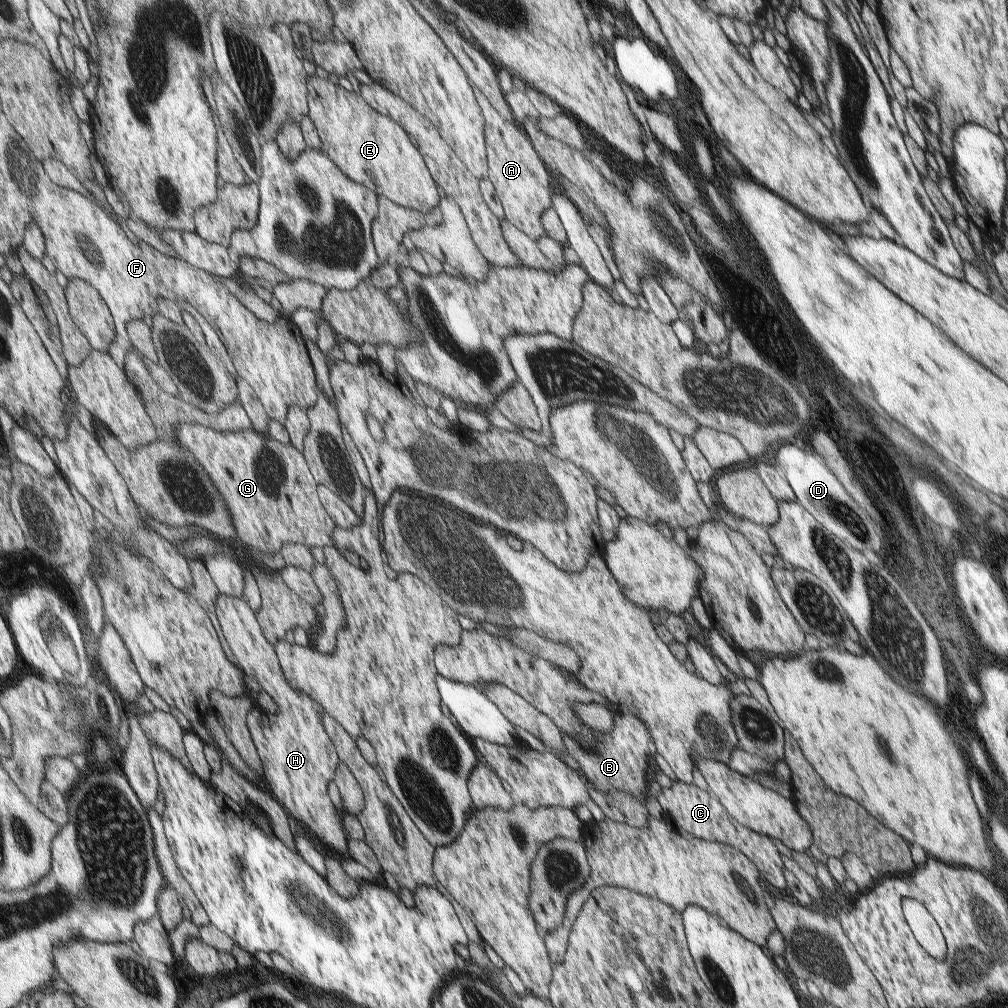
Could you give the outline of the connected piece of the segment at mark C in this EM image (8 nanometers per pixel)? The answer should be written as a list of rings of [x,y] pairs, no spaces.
[[[673,780],[670,788],[663,788],[662,792],[656,796],[661,808],[666,814],[672,816],[672,820],[683,828],[686,832],[702,840],[719,842],[737,848],[744,856],[750,858],[752,864],[762,872],[762,876],[768,880],[775,891],[786,888],[786,878],[784,878],[784,864],[778,854],[776,844],[758,832],[754,832],[738,821],[717,797],[697,787],[684,782]]]

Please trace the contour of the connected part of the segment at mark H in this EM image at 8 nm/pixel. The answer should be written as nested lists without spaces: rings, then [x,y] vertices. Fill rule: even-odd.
[[[218,595],[217,625],[231,655],[239,660],[244,672],[254,677],[261,688],[278,702],[280,714],[264,712],[255,706],[248,714],[248,728],[258,748],[264,773],[276,798],[286,806],[302,827],[316,834],[324,844],[347,854],[344,813],[330,798],[328,784],[335,781],[342,764],[322,714],[324,706],[306,692],[298,692],[286,678],[277,647],[270,642],[255,608],[243,598]]]

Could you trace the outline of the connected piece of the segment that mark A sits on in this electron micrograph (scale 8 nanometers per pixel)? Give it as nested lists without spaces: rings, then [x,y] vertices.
[[[473,87],[473,90],[482,110],[482,116],[485,117],[488,177],[500,198],[505,220],[536,241],[546,235],[540,220],[543,212],[552,207],[549,170],[538,156],[524,129],[516,122],[504,120],[478,88]]]

